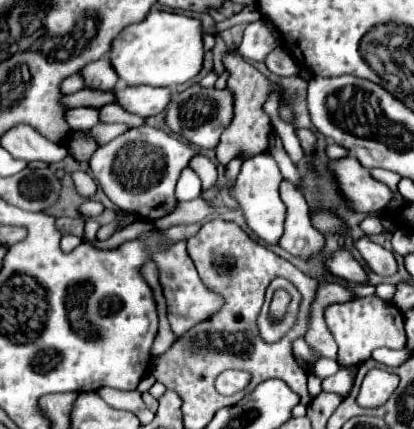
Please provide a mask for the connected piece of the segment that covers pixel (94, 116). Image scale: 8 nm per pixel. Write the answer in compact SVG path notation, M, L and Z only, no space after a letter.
M77 107L77 109L69 109L69 127L71 129L91 129L99 123L99 109L95 107Z

